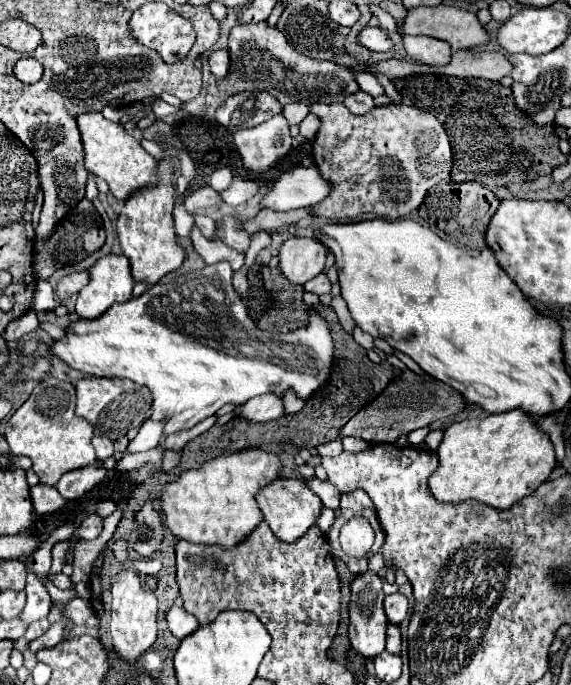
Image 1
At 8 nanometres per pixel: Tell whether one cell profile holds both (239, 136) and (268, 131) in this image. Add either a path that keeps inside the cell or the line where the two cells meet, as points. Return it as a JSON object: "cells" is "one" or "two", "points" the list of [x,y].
{"cells":"one","points":[[253,135]]}

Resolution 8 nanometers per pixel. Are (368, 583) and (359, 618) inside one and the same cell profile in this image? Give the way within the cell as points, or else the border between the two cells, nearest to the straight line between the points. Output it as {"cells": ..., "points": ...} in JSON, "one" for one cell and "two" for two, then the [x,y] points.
{"cells":"one","points":[[361,601]]}

